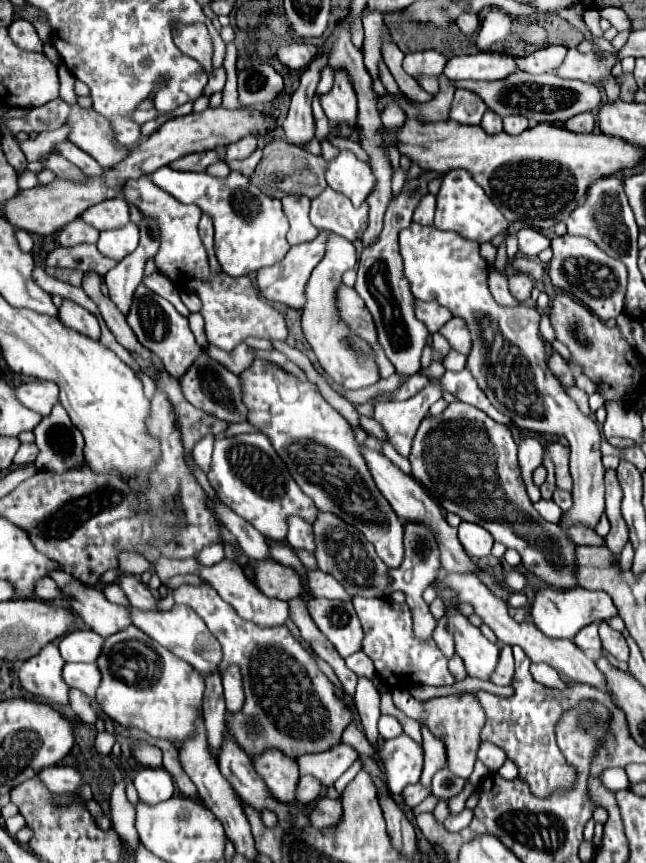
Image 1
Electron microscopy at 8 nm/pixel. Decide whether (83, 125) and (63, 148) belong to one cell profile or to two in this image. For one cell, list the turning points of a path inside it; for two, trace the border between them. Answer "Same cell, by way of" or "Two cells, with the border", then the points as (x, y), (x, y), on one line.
Two cells, with the border (67, 140), (71, 140), (79, 149), (94, 157), (95, 161), (98, 161), (102, 168)

